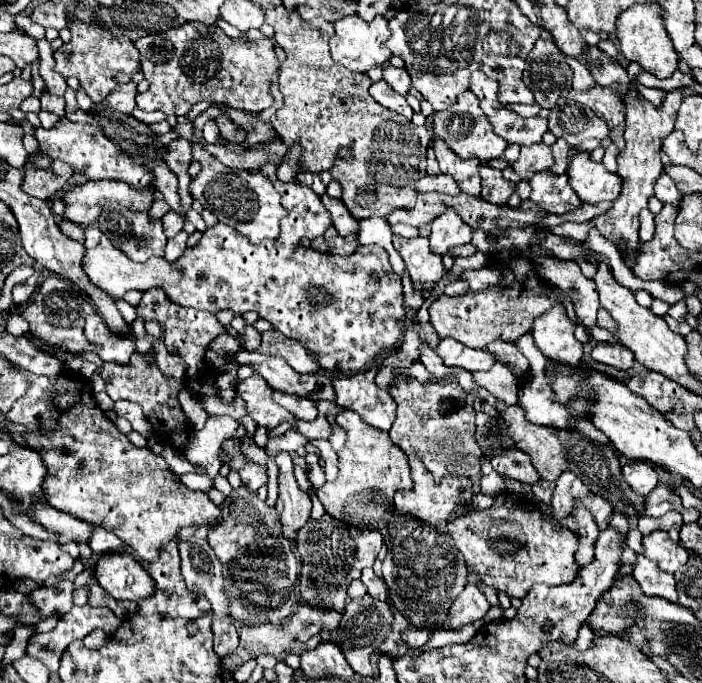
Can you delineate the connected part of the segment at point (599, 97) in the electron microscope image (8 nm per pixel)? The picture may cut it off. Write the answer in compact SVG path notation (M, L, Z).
M598 83L586 91L576 91L576 89L562 91L562 97L578 101L582 105L588 105L598 117L602 117L610 129L610 139L622 151L622 145L624 145L624 137L622 137L622 133L624 133L624 101L620 97L616 97L610 89L606 89Z

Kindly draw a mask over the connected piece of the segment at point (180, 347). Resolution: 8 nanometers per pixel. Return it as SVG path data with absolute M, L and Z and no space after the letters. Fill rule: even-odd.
M162 289L144 291L144 297L142 297L140 305L136 307L136 313L140 317L144 317L146 321L154 319L154 321L162 323L166 349L168 349L168 353L174 353L174 355L178 353L178 357L184 359L184 363L186 363L186 387L202 401L208 415L230 415L234 419L240 419L246 415L246 405L242 405L242 401L238 401L236 393L232 397L232 403L222 403L218 397L218 391L216 391L213 373L204 375L205 347L225 331L225 327L215 315L206 313L206 311L196 311L196 309L186 309L186 307L174 305Z

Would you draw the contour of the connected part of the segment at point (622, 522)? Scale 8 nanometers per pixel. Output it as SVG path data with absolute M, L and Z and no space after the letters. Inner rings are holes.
M612 513L610 517L610 526L614 527L622 534L627 534L629 531L628 520L624 515L622 515L622 513Z

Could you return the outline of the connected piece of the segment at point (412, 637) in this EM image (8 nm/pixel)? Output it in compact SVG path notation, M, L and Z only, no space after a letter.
M410 625L400 637L408 647L424 647L430 637L430 629L416 629L414 625Z

